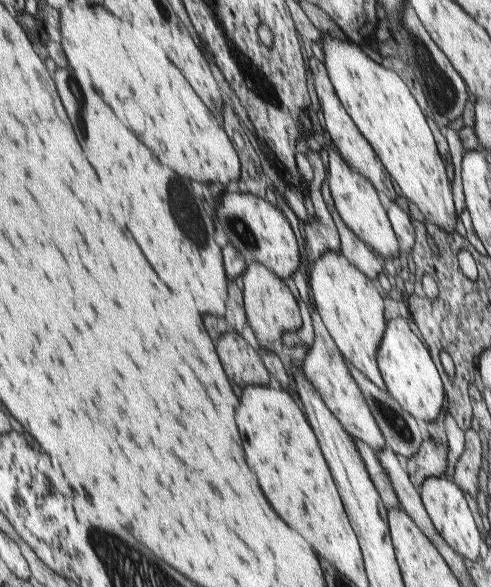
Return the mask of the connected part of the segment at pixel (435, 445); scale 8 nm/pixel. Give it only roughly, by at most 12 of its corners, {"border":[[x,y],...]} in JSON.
{"border":[[426,439],[404,461],[414,487],[448,469],[448,449]]}

